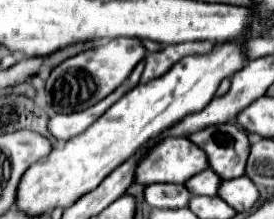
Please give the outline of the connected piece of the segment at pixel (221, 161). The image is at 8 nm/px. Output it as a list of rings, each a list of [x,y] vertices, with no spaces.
[[[233,121],[227,125],[205,127],[189,139],[201,147],[209,159],[209,167],[221,179],[235,179],[245,173],[245,161],[249,157],[249,137]]]

